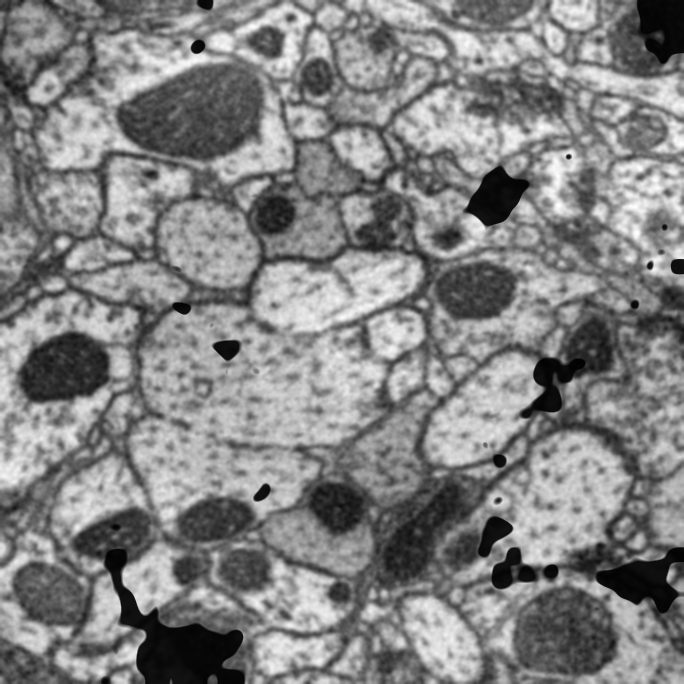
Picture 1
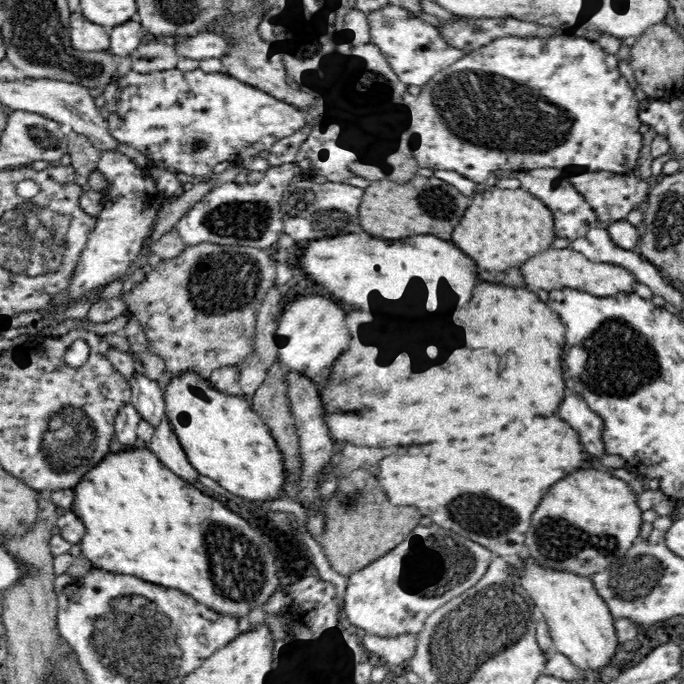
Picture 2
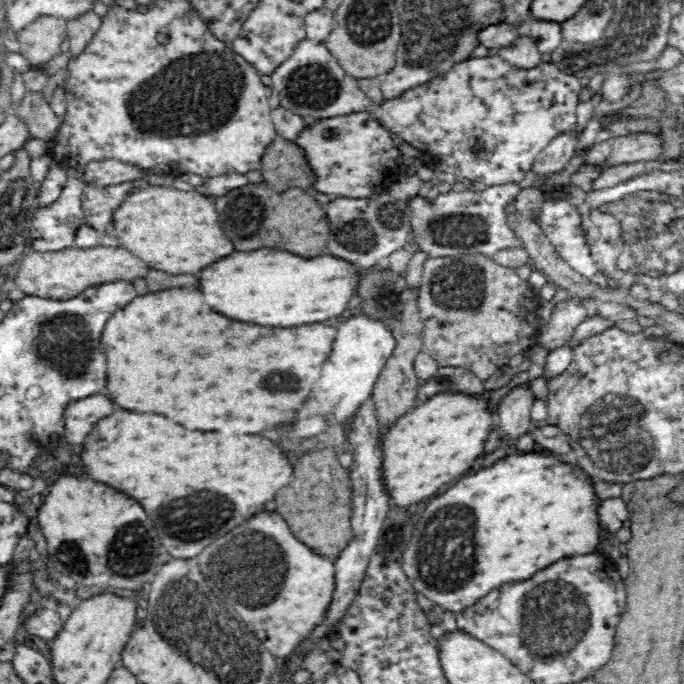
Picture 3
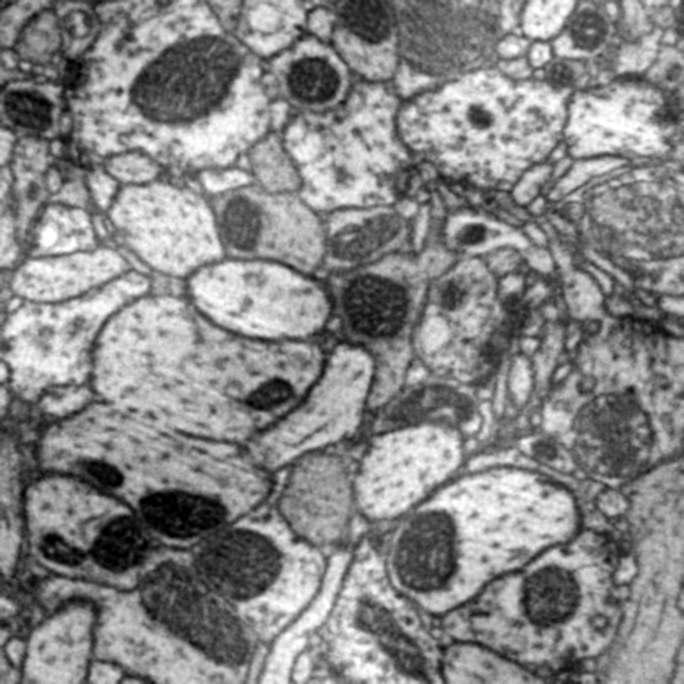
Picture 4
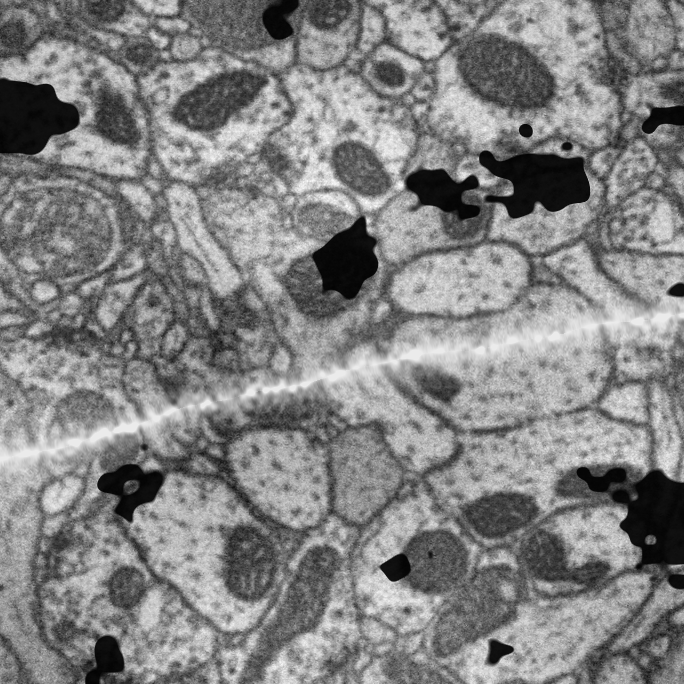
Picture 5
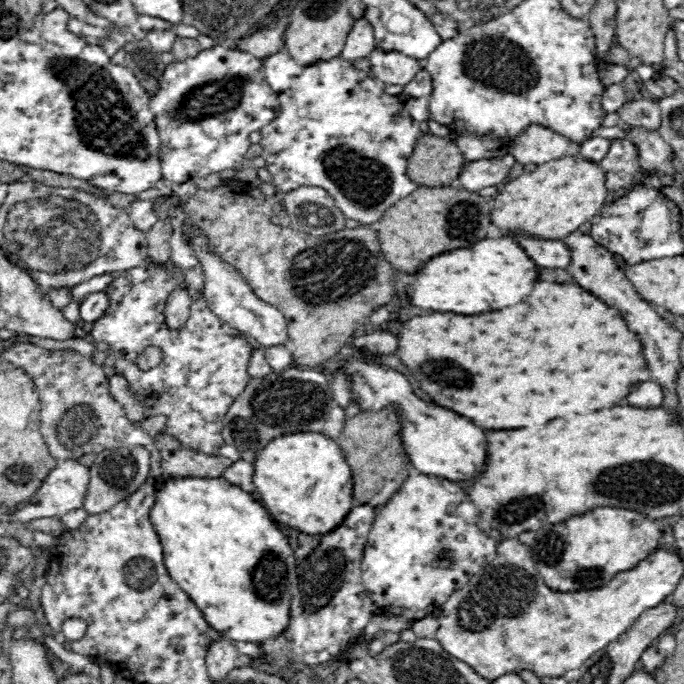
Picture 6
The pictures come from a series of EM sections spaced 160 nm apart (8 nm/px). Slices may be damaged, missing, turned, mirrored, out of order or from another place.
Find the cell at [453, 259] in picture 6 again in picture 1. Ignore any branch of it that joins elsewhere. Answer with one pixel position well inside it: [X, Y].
[297, 297]

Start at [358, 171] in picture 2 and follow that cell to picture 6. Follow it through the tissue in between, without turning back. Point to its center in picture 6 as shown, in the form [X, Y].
[434, 162]

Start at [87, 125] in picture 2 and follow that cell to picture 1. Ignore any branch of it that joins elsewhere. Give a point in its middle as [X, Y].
[611, 109]

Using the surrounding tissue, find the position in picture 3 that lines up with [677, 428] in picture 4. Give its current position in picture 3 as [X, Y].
[678, 422]

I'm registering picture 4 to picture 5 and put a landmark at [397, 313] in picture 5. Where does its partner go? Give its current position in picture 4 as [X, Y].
[299, 332]

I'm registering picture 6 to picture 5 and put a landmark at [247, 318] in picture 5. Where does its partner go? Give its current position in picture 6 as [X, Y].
[239, 320]

